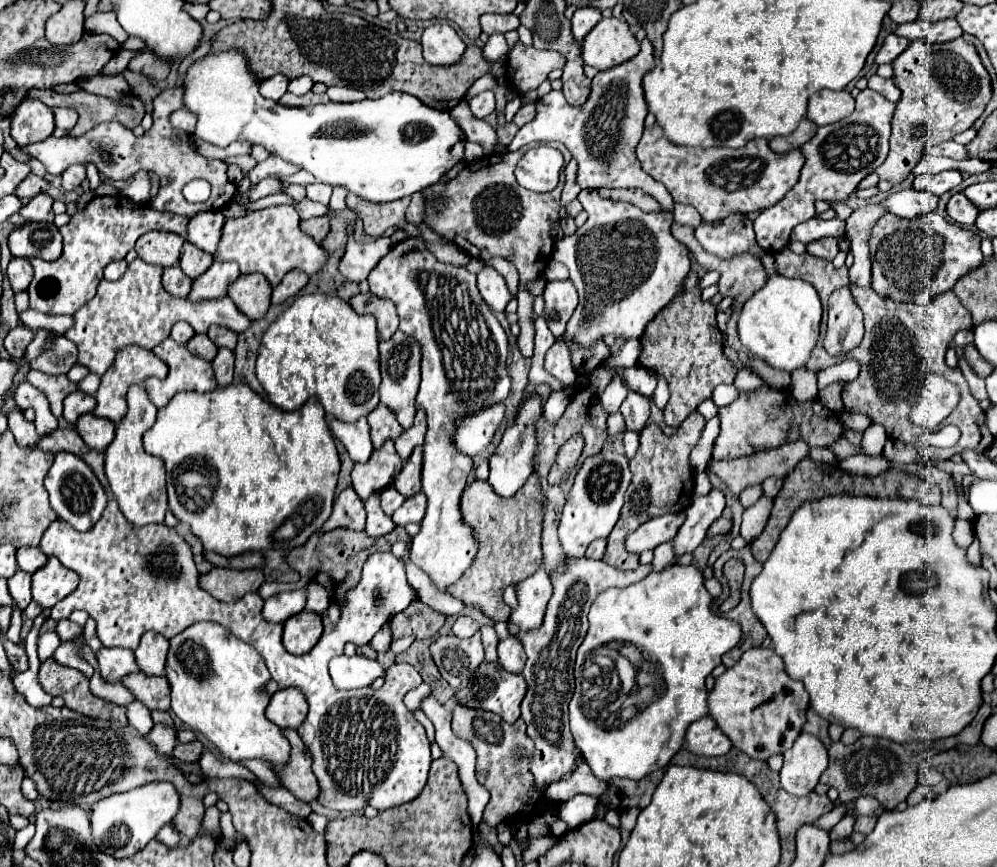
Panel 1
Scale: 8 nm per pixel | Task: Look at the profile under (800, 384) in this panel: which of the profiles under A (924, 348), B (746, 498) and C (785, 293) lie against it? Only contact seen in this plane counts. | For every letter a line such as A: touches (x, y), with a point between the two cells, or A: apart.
A: touches (810, 369)
B: apart
C: touches (797, 368)

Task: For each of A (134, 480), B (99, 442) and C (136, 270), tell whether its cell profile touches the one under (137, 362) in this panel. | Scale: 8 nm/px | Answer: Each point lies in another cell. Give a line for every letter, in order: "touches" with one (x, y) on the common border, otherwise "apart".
A: touches (126, 401)
B: touches (104, 417)
C: touches (124, 348)

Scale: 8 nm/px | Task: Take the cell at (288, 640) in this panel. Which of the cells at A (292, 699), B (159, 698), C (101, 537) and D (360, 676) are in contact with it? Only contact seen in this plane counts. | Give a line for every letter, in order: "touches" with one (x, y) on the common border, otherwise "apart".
A: apart
B: apart
C: touches (291, 652)
D: apart

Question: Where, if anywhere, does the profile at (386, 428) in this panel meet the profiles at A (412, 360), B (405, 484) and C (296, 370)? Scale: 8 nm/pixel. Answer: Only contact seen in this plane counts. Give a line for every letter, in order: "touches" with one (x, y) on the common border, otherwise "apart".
A: touches (393, 414)
B: apart
C: touches (374, 408)

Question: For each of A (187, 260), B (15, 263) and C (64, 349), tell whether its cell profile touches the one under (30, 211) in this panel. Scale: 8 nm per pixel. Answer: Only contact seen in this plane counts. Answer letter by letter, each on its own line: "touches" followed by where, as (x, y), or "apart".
A: apart
B: apart
C: apart

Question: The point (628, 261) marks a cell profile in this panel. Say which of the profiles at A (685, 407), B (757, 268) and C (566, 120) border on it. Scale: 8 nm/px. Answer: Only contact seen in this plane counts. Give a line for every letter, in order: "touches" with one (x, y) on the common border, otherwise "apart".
A: touches (665, 306)
B: touches (678, 238)
C: touches (590, 189)

